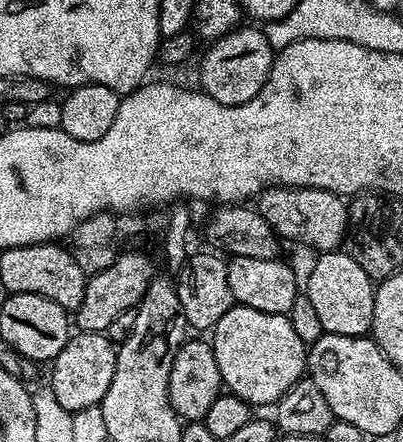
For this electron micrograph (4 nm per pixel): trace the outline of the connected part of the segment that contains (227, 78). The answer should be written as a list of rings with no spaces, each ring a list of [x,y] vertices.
[[[238,26],[225,36],[212,41],[201,60],[201,84],[208,96],[215,98],[215,102],[227,106],[239,106],[243,102],[251,102],[259,90],[267,82],[271,74],[271,66],[275,49],[270,46],[260,27],[245,28]]]

